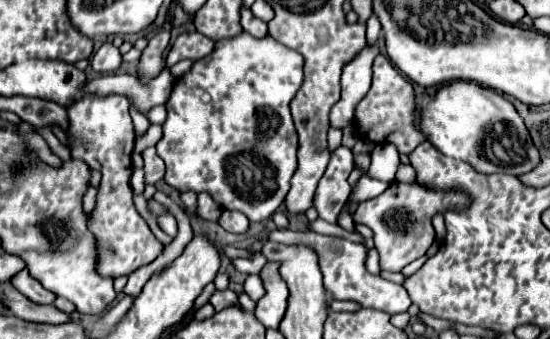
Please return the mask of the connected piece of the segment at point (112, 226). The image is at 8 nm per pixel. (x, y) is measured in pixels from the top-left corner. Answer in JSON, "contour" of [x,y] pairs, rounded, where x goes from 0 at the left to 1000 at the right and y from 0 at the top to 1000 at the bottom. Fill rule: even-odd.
{"contour":[[[198,280],[191,292],[155,286],[122,322],[125,375],[122,404],[147,428],[184,487],[184,534],[176,563],[173,617],[158,634],[158,676],[173,693],[176,723],[176,805],[184,817],[238,811],[245,794],[271,782],[296,746],[296,717],[275,687],[264,646],[242,605],[238,528],[238,451],[245,434],[245,386],[235,339],[231,292]]]}

